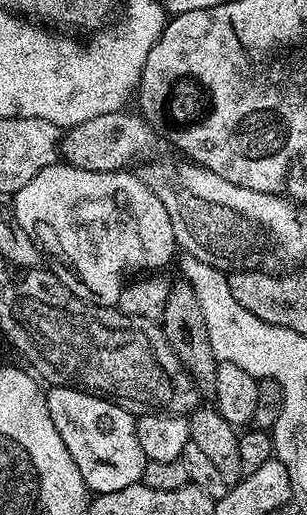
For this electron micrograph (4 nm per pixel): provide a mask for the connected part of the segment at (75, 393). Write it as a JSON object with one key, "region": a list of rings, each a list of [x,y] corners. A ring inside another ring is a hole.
{"region":[[[50,387],[45,392],[45,401],[47,410],[51,410],[51,422],[55,422],[55,430],[59,430],[67,454],[79,466],[79,474],[83,474],[90,493],[111,494],[140,481],[147,461],[139,446],[134,413],[104,396],[93,396],[78,388]]]}

